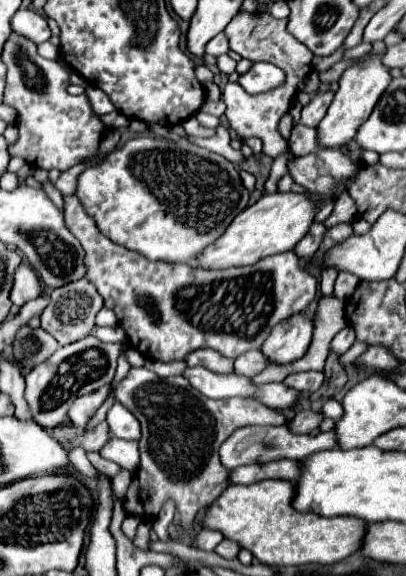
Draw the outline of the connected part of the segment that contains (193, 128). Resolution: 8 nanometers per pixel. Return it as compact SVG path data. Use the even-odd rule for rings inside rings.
M195 117L185 119L181 125L183 125L183 129L187 131L187 135L191 135L191 137L211 137L211 135L215 133L215 129L207 129L207 127L203 127Z

